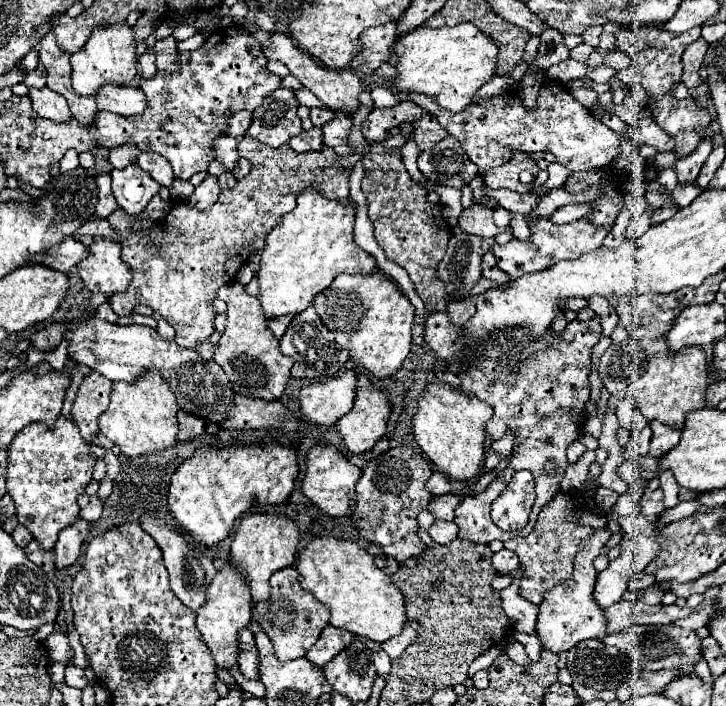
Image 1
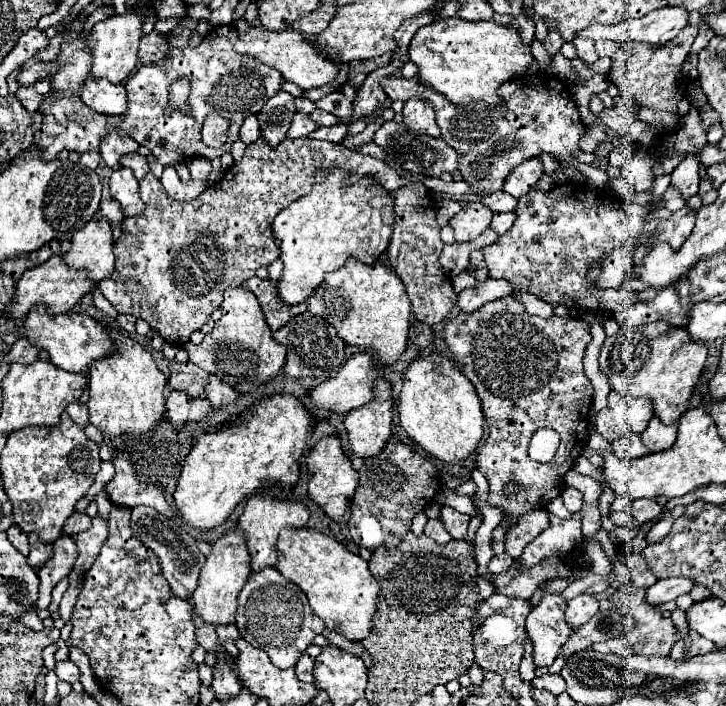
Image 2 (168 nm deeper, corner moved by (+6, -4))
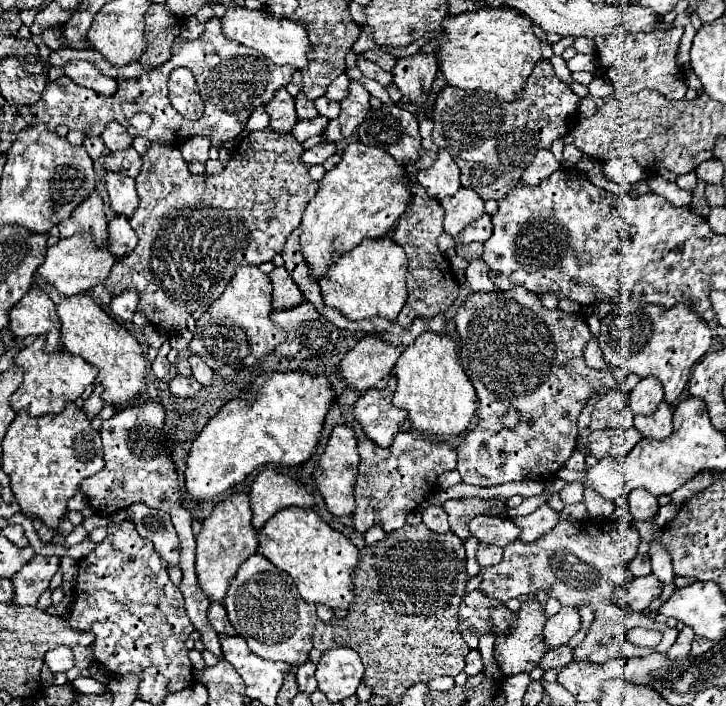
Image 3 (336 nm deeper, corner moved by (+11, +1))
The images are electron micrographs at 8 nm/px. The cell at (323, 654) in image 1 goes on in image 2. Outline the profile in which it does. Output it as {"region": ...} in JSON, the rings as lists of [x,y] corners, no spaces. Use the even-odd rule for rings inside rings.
{"region":[[[309,645],[307,651],[301,655],[301,659],[299,659],[297,665],[295,665],[295,673],[297,673],[297,677],[299,677],[301,681],[313,683],[313,667],[315,667],[315,659],[317,659],[317,655],[319,655],[321,651],[323,651],[323,649],[321,649],[319,645]]]}

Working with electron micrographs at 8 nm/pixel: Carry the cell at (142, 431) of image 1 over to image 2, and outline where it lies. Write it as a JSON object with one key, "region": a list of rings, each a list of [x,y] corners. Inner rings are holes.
{"region":[[[111,329],[115,341],[119,341],[119,351],[105,359],[93,363],[89,369],[89,413],[91,423],[107,437],[143,437],[155,431],[165,421],[165,387],[167,377],[157,369],[151,353],[127,335]]]}

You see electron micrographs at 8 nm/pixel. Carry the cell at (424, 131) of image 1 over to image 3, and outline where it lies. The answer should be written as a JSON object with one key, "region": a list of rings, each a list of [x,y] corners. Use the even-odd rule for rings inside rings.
{"region":[[[416,52],[406,58],[398,58],[392,76],[394,84],[400,88],[404,96],[410,98],[412,104],[420,108],[420,114],[426,116],[426,92],[430,90],[434,78],[436,78],[436,56]]]}

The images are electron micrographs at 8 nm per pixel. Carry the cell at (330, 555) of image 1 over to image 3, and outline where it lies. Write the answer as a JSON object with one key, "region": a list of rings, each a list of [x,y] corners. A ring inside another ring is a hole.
{"region":[[[282,508],[258,530],[260,552],[280,570],[288,572],[306,602],[326,604],[332,610],[348,608],[352,592],[352,572],[358,564],[358,548],[344,534],[330,528],[312,508]]]}

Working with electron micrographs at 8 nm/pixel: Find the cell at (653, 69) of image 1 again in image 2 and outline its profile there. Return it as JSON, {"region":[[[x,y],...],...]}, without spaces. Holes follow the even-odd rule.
{"region":[[[687,25],[681,35],[671,39],[669,43],[653,47],[651,43],[621,43],[619,49],[613,53],[611,61],[611,71],[609,71],[609,81],[619,87],[621,97],[639,103],[641,107],[649,107],[655,111],[671,111],[677,113],[677,103],[685,97],[687,93],[687,79],[681,73],[681,67],[689,55],[689,49],[697,37],[697,29]]]}

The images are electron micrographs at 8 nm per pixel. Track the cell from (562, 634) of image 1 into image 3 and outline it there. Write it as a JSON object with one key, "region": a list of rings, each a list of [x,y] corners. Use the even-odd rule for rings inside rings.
{"region":[[[536,600],[522,602],[520,612],[518,612],[516,620],[512,622],[508,634],[500,634],[496,638],[496,644],[494,644],[494,660],[498,662],[504,676],[514,676],[518,672],[530,672],[532,668],[538,666],[542,656],[546,654],[546,646],[542,640],[544,624],[546,624],[544,606],[540,606]]]}

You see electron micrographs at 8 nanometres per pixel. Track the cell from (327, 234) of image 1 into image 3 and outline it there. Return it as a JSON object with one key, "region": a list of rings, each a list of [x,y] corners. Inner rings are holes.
{"region":[[[362,142],[348,144],[342,152],[342,162],[322,178],[320,190],[308,204],[300,224],[302,254],[306,256],[310,270],[322,276],[332,262],[332,250],[348,252],[364,238],[386,236],[412,200],[406,180],[406,166],[398,164],[386,150]]]}

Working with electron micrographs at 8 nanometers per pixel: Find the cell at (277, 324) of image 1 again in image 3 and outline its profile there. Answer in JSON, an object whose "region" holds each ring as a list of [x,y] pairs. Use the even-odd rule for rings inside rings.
{"region":[[[274,268],[270,272],[270,280],[272,280],[272,286],[274,286],[274,292],[272,292],[272,306],[274,308],[296,306],[304,300],[304,296],[300,296],[300,290],[292,282],[286,268]]]}

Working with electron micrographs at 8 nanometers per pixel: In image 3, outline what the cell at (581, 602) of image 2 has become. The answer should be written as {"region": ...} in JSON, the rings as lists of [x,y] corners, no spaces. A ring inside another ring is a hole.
{"region":[[[564,606],[556,616],[552,616],[544,626],[544,642],[548,650],[564,646],[580,630],[580,614],[572,606]]]}

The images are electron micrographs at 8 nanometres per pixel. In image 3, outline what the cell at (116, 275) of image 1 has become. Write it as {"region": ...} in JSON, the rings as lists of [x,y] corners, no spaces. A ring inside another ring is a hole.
{"region":[[[94,190],[84,202],[80,202],[80,206],[70,214],[70,218],[66,218],[64,222],[58,224],[62,238],[72,236],[78,230],[88,230],[92,232],[94,240],[98,244],[104,244],[106,240],[106,214],[104,214],[104,204],[102,204],[102,196],[98,194],[98,190]]]}

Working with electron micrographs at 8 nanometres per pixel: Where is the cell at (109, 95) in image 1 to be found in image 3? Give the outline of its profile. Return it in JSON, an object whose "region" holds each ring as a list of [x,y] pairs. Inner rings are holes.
{"region":[[[84,60],[66,62],[64,70],[66,70],[66,76],[82,88],[90,88],[90,90],[104,94],[104,96],[112,96],[116,92],[116,80],[104,76],[96,66],[88,64]]]}

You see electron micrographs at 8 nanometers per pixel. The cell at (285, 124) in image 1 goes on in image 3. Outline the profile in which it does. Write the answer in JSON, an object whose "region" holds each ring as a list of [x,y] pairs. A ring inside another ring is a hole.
{"region":[[[280,88],[272,102],[266,104],[266,112],[270,114],[270,128],[278,134],[286,134],[292,130],[292,126],[298,122],[294,98],[288,94],[286,88]]]}

